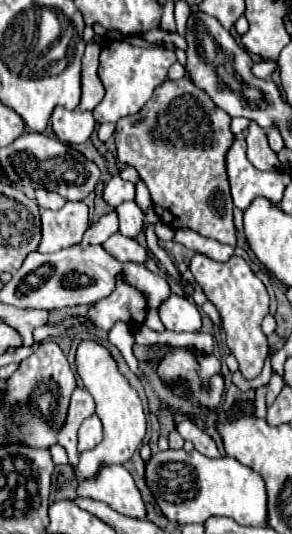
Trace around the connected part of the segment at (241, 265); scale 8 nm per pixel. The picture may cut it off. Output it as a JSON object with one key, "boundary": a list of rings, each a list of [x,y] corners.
{"boundary":[[[196,253],[190,263],[190,271],[196,283],[202,287],[204,295],[216,305],[222,315],[222,327],[226,331],[226,343],[236,361],[240,363],[240,373],[246,379],[254,379],[260,375],[264,359],[268,355],[268,341],[260,329],[262,319],[268,313],[268,293],[264,283],[252,273],[250,265],[242,259],[232,255],[230,261],[214,261],[202,253]]]}

